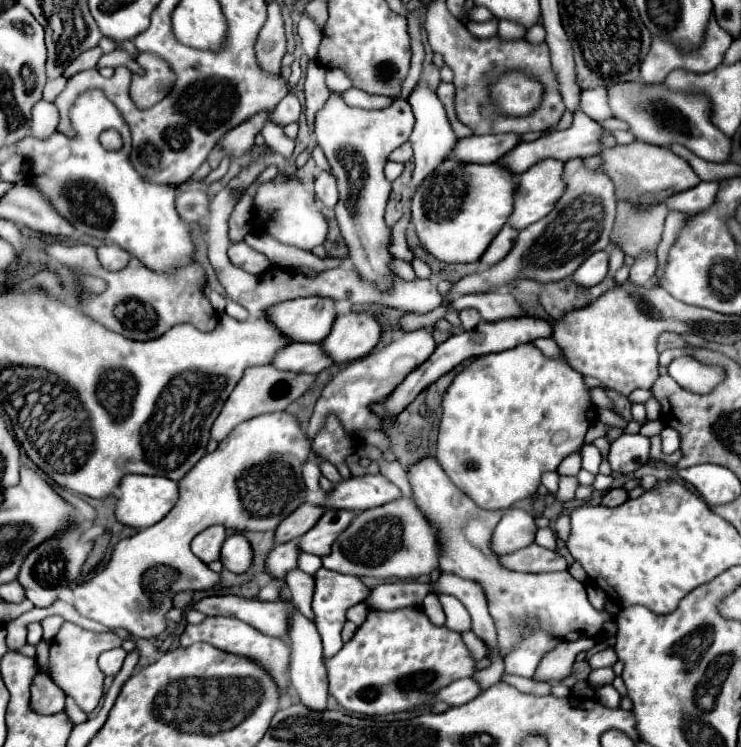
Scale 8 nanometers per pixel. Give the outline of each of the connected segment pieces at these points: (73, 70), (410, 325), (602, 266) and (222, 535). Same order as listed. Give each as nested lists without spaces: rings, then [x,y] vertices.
[[[91,48],[89,52],[83,52],[77,60],[73,60],[73,62],[65,68],[63,76],[65,76],[65,78],[71,78],[71,76],[75,76],[75,74],[77,74],[77,72],[81,72],[81,70],[95,68],[95,66],[97,66],[97,60],[99,60],[101,56],[103,56],[101,48]]]
[[[437,308],[437,310],[427,312],[427,314],[413,314],[413,312],[409,312],[409,314],[405,314],[405,316],[401,318],[401,328],[403,328],[405,332],[417,330],[417,328],[431,328],[431,326],[435,326],[443,316],[445,316],[445,308]]]
[[[601,250],[589,256],[585,264],[581,264],[581,268],[577,268],[577,272],[571,278],[579,286],[595,286],[607,276],[607,270],[609,270],[609,254]]]
[[[211,526],[197,534],[191,542],[191,550],[197,558],[201,558],[205,564],[211,564],[219,560],[221,546],[227,540],[227,530],[223,526]]]

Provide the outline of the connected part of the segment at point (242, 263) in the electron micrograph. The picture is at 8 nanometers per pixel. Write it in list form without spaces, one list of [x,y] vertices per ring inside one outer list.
[[[239,242],[239,244],[233,244],[229,248],[229,258],[235,266],[243,268],[245,272],[251,272],[251,274],[263,274],[267,272],[267,268],[271,266],[271,262],[267,260],[265,254],[253,250],[251,246],[247,246],[245,242]]]

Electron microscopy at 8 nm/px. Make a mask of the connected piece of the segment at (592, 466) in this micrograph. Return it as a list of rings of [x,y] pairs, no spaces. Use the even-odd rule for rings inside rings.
[[[585,444],[581,448],[581,466],[583,466],[583,470],[587,470],[591,474],[597,474],[599,464],[601,464],[601,452],[595,448],[595,444]]]

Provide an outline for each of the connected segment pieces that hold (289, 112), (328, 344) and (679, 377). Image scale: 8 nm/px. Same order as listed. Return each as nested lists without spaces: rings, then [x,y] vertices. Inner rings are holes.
[[[287,94],[279,104],[277,108],[271,112],[269,120],[277,126],[287,126],[291,122],[297,122],[299,120],[299,114],[301,114],[301,104],[297,100],[295,94]]]
[[[347,312],[337,316],[331,334],[321,346],[335,364],[341,364],[367,356],[379,344],[381,336],[383,326],[371,312]]]
[[[689,356],[675,358],[669,364],[669,374],[681,388],[697,394],[709,394],[713,388],[717,388],[717,384],[721,384],[721,380],[725,380],[723,366],[703,364]]]

